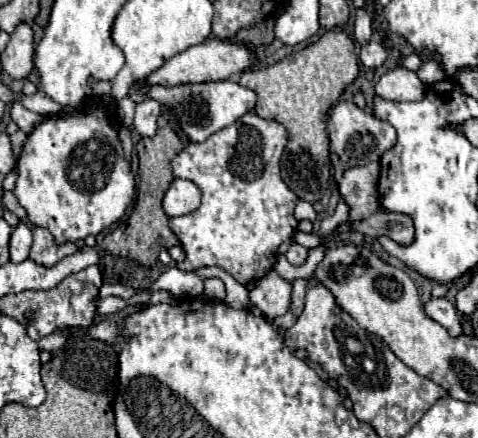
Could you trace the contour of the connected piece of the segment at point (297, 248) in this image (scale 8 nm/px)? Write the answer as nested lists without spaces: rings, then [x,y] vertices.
[[[294,243],[294,245],[288,249],[288,253],[286,253],[288,263],[294,265],[294,267],[300,267],[300,265],[306,261],[306,257],[308,257],[308,249],[302,247],[302,245],[298,245],[298,243]]]

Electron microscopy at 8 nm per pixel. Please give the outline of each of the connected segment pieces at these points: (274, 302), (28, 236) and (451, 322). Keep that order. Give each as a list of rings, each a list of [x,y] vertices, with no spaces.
[[[274,269],[264,279],[260,279],[250,291],[252,305],[256,305],[270,321],[278,315],[284,315],[290,309],[290,299],[292,283],[280,277]]]
[[[18,223],[10,237],[10,261],[18,263],[28,259],[28,251],[32,245],[32,233],[26,223]]]
[[[430,299],[426,305],[424,305],[424,313],[434,319],[436,323],[440,323],[452,337],[458,337],[462,333],[462,327],[460,327],[460,319],[456,315],[456,307],[448,301],[448,299]]]

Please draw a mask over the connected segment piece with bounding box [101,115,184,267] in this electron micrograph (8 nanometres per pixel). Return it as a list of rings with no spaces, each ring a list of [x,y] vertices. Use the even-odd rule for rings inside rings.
[[[162,115],[158,121],[158,131],[154,137],[142,137],[136,145],[136,153],[140,159],[140,187],[138,197],[134,205],[134,213],[128,217],[128,221],[122,222],[118,228],[108,233],[101,242],[105,252],[134,259],[142,263],[144,267],[152,267],[158,261],[160,249],[170,249],[174,245],[180,245],[178,237],[172,233],[168,225],[168,215],[162,209],[162,197],[166,189],[170,187],[174,175],[172,175],[172,159],[184,149],[184,143],[168,123],[168,119]]]

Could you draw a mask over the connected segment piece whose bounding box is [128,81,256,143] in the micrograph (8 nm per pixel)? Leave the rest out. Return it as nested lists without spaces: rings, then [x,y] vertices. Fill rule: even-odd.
[[[210,81],[210,83],[196,83],[196,85],[178,85],[178,87],[170,87],[170,89],[154,85],[148,91],[132,89],[128,93],[128,97],[134,103],[142,103],[146,99],[156,99],[158,103],[174,109],[180,127],[194,143],[202,143],[216,131],[236,123],[236,119],[240,119],[244,113],[252,111],[254,103],[256,103],[256,93],[234,81]]]

